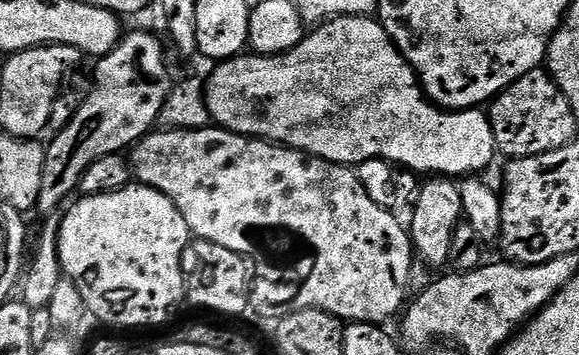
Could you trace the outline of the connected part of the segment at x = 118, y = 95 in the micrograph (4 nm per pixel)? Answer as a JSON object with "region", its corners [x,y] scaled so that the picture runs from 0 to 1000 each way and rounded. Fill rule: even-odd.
{"region":[[[216,90],[206,121],[180,161],[171,163],[164,183],[166,208],[157,208],[150,279],[142,290],[142,301],[135,301],[130,324],[117,338],[117,349],[98,372],[104,377],[90,400],[81,400],[73,470],[71,544],[64,555],[60,580],[64,592],[73,594],[71,603],[95,603],[97,586],[104,575],[109,580],[126,552],[124,541],[130,546],[136,535],[138,507],[155,470],[155,459],[192,431],[212,434],[226,423],[237,397],[264,372],[266,355],[276,338],[280,301],[290,287],[294,259],[290,183],[283,175],[283,138],[266,96]]]}

